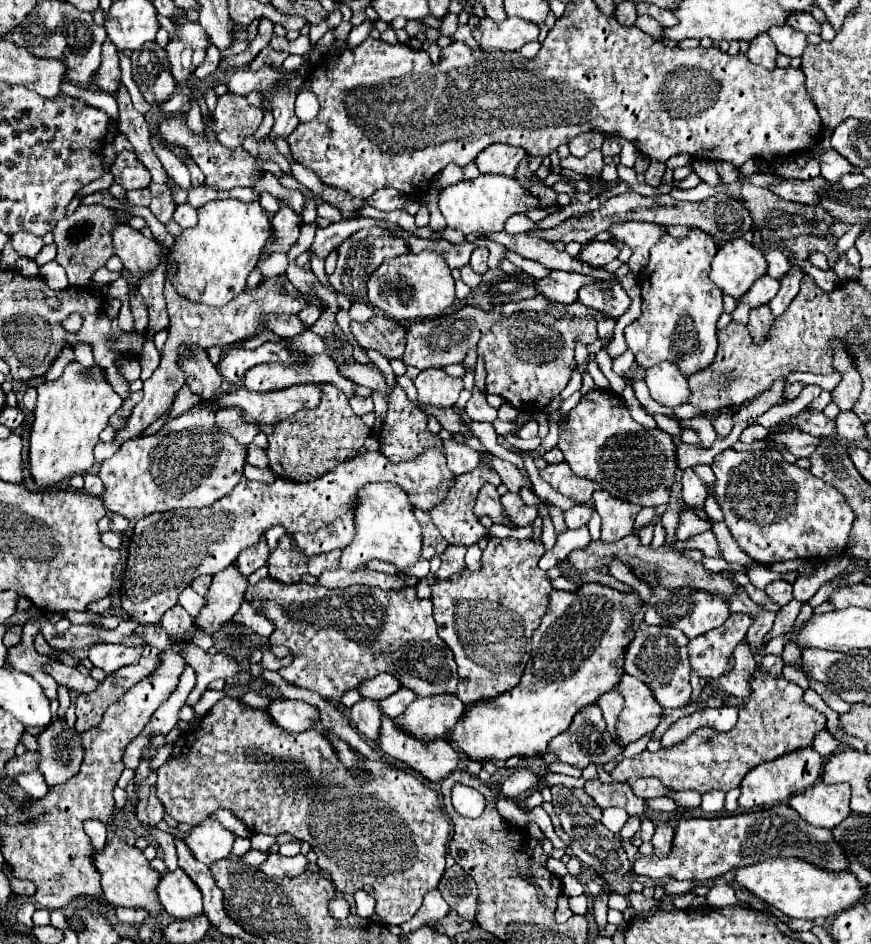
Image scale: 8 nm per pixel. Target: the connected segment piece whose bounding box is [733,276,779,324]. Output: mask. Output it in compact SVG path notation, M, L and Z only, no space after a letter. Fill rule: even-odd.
M765 276L765 278L759 278L747 292L745 296L737 302L737 308L733 312L733 320L735 322L741 322L741 324L747 324L749 322L749 312L763 306L763 304L769 304L775 294L779 292L779 282L773 280L771 276Z

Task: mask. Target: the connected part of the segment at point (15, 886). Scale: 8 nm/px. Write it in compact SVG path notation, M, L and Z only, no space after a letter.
M9 876L9 884L11 884L13 894L17 894L17 896L33 896L33 884L29 880L19 880L19 878Z

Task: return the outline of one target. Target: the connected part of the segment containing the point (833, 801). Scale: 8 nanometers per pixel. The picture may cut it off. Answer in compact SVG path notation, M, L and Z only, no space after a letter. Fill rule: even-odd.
M817 782L815 786L795 794L789 800L789 806L795 808L813 826L835 828L851 814L849 796L851 796L851 790L847 784L829 786L829 784Z

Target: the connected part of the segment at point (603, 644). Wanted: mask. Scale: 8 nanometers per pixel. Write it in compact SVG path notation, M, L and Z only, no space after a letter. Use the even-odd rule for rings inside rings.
M581 584L575 592L553 590L553 592L549 594L549 608L547 608L547 614L543 616L541 626L539 626L539 628L533 632L533 636L531 636L533 650L531 650L531 658L529 658L529 662L527 662L527 666L525 666L525 672L523 672L521 682L515 686L515 690L511 690L511 692L507 692L507 694L501 694L501 696L497 696L497 698L493 698L493 700L489 700L489 702L471 704L469 710L465 710L465 714L459 718L459 722L457 722L455 728L451 730L451 734L449 734L451 742L453 742L461 752L465 752L471 760L475 760L475 762L489 762L489 760L493 760L495 764L503 764L505 760L509 760L511 756L517 756L517 754L519 754L519 756L541 756L541 754L547 750L549 740L555 738L557 734L565 732L565 730L571 726L573 716L575 716L581 708L591 706L591 704L597 704L597 700L599 700L601 694L613 690L613 688L619 684L619 678L623 676L623 658L625 658L625 650L627 650L627 646L633 642L633 638L635 638L635 632L629 632L627 628L633 624L633 616L639 612L639 608L641 608L641 598L639 598L637 592L627 592L627 594L625 594L625 592L613 590L613 588L603 586L603 584Z

